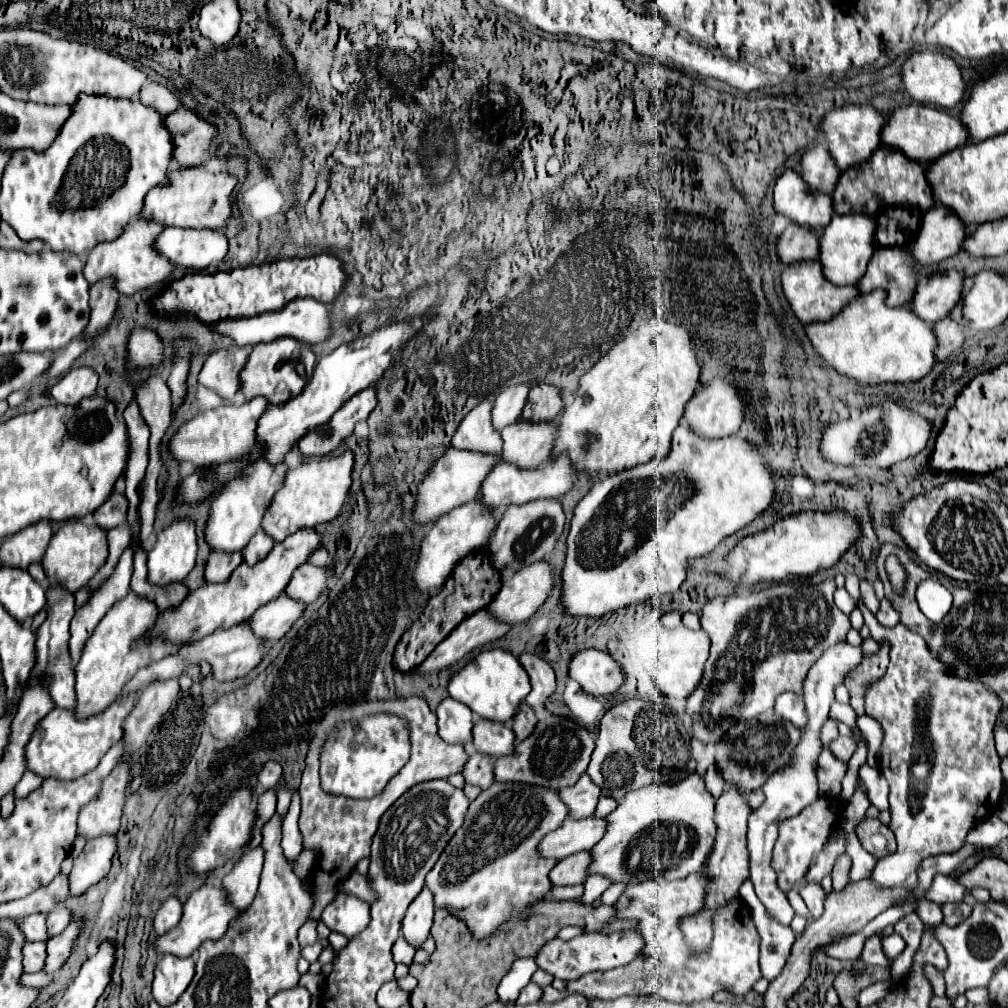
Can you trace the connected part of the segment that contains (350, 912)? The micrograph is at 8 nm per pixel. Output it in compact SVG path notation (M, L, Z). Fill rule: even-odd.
M338 894L336 902L324 908L324 924L332 932L354 938L370 922L370 906L354 894Z

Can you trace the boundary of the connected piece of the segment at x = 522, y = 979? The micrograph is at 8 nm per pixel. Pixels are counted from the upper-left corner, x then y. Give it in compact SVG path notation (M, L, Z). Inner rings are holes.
M518 958L498 986L498 1002L502 1002L504 1006L510 1006L518 998L520 990L530 982L536 970L538 970L538 964L534 958Z

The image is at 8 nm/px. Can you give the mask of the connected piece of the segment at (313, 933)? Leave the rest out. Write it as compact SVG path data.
M309 920L299 929L297 939L301 949L305 946L312 945L319 940L316 928L317 922Z

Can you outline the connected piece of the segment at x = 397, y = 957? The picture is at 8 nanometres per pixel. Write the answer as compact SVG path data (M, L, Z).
M400 936L400 938L394 942L394 946L392 946L393 960L396 964L402 963L410 966L413 962L414 952L416 952L416 950L412 950L412 946L408 946L408 942L406 942L402 936Z

